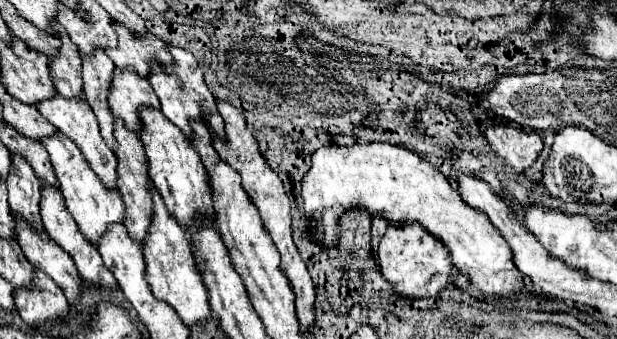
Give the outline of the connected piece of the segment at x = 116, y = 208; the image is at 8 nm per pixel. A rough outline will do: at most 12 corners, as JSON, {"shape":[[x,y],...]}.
{"shape":[[65,135],[45,137],[59,191],[97,245],[125,215]]}

